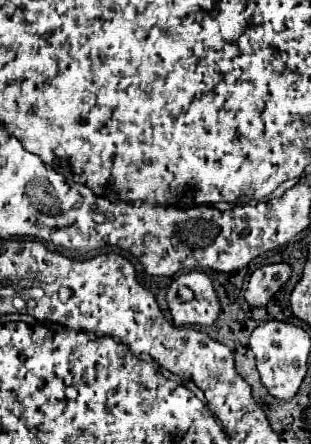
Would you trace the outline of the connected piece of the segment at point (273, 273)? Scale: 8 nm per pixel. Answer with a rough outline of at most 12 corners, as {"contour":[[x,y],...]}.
{"contour":[[287,263],[251,273],[245,301],[265,307],[291,277]]}

